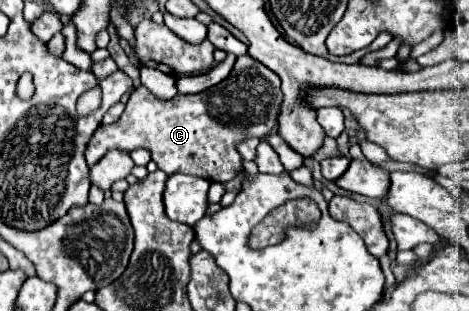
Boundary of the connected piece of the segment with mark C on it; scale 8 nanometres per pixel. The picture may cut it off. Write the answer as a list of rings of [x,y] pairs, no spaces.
[[[245,54],[237,58],[235,68],[223,82],[201,94],[177,94],[171,100],[161,100],[145,86],[139,86],[129,96],[123,116],[115,124],[95,130],[85,160],[93,166],[111,148],[121,152],[145,148],[151,152],[151,160],[169,176],[181,172],[211,182],[229,182],[243,170],[237,144],[247,138],[267,138],[277,128],[281,104],[283,92],[277,74]]]

